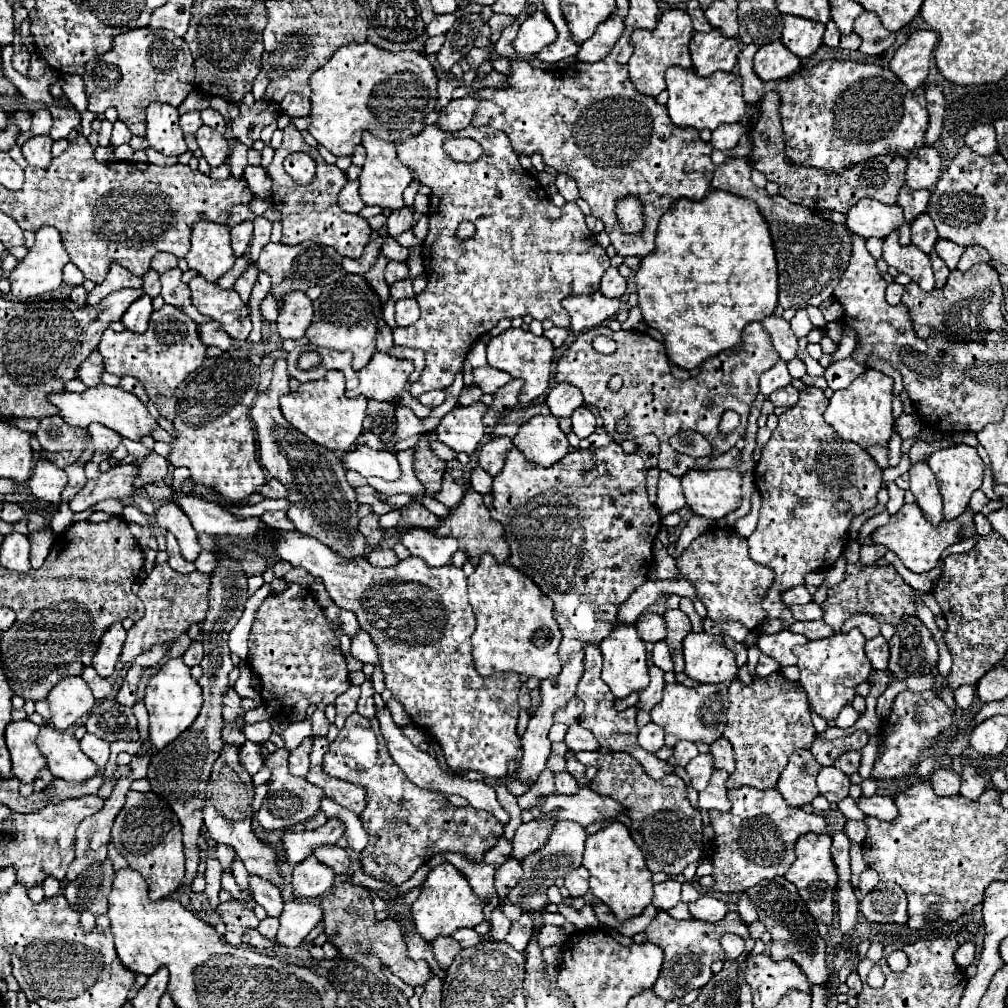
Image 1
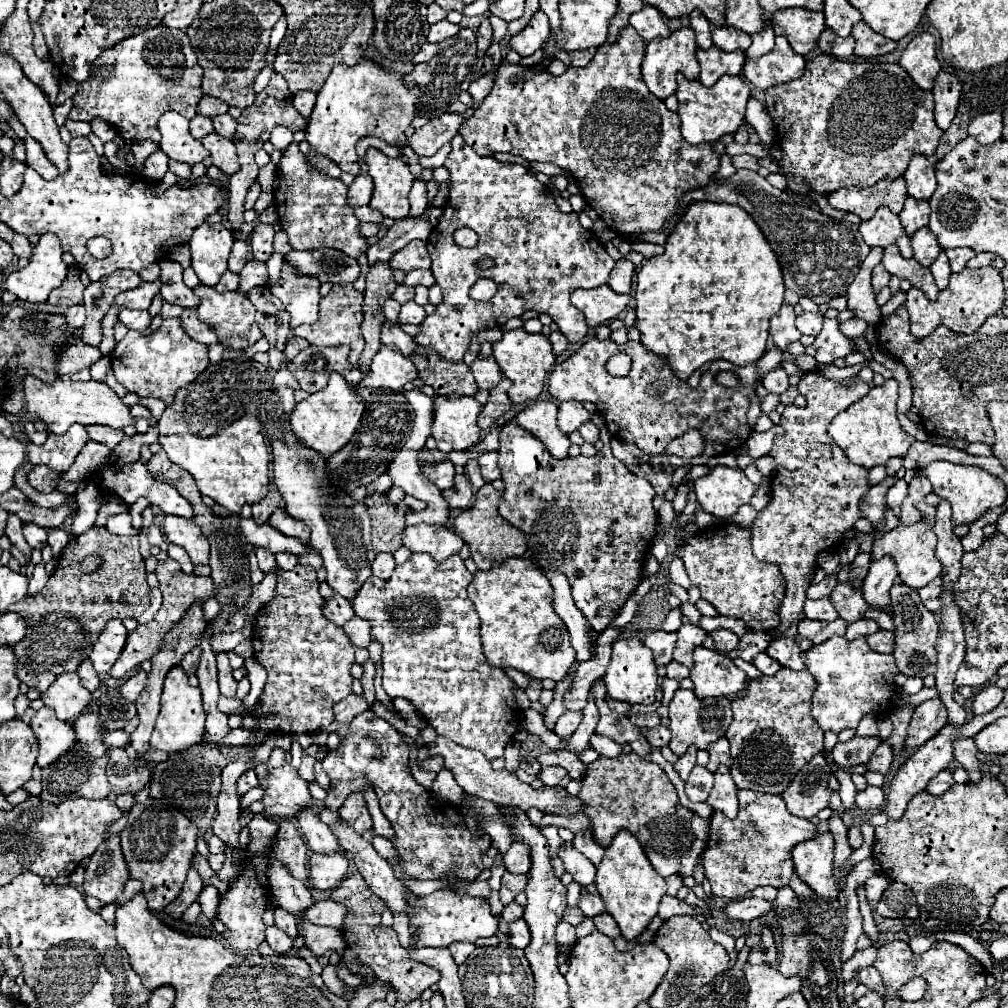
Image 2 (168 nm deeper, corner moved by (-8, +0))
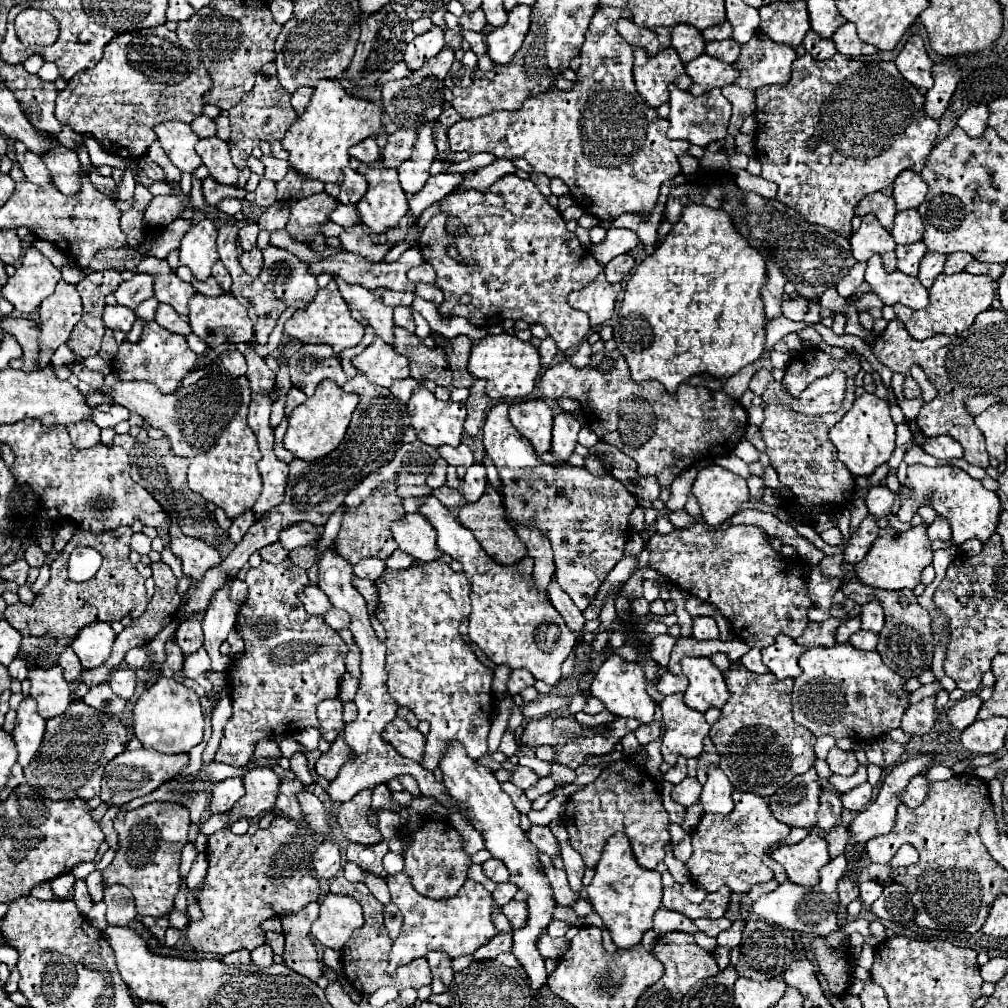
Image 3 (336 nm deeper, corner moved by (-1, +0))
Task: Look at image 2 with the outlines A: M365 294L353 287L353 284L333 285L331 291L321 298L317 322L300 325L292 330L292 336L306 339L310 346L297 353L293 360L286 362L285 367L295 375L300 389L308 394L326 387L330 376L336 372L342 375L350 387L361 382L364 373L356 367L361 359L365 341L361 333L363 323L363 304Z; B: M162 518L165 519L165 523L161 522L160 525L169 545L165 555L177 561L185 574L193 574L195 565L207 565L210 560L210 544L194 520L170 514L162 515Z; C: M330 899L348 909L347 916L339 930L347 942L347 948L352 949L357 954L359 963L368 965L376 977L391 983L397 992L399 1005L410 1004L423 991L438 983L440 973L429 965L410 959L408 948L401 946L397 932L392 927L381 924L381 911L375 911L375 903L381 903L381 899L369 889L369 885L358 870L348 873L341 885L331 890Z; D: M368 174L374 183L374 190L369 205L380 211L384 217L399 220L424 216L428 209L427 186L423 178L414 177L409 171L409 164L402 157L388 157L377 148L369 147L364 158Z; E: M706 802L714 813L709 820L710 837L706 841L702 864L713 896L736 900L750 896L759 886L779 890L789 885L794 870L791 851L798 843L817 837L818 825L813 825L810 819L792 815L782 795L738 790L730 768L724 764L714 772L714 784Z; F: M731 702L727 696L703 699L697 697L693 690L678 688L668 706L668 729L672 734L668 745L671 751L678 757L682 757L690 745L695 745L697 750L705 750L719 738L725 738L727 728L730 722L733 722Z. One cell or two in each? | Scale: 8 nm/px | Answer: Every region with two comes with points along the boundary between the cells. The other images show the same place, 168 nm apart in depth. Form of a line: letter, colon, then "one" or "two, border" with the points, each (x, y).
A: two, border (310, 346), (346, 344), (350, 348), (348, 360), (355, 366)
B: two, border (168, 543), (172, 542), (180, 545), (186, 551), (193, 566)
C: one
D: two, border (415, 178), (407, 195), (409, 202), (408, 215)
E: two, border (738, 790), (736, 793), (738, 810), (735, 816), (729, 818), (720, 810), (714, 811)
F: one

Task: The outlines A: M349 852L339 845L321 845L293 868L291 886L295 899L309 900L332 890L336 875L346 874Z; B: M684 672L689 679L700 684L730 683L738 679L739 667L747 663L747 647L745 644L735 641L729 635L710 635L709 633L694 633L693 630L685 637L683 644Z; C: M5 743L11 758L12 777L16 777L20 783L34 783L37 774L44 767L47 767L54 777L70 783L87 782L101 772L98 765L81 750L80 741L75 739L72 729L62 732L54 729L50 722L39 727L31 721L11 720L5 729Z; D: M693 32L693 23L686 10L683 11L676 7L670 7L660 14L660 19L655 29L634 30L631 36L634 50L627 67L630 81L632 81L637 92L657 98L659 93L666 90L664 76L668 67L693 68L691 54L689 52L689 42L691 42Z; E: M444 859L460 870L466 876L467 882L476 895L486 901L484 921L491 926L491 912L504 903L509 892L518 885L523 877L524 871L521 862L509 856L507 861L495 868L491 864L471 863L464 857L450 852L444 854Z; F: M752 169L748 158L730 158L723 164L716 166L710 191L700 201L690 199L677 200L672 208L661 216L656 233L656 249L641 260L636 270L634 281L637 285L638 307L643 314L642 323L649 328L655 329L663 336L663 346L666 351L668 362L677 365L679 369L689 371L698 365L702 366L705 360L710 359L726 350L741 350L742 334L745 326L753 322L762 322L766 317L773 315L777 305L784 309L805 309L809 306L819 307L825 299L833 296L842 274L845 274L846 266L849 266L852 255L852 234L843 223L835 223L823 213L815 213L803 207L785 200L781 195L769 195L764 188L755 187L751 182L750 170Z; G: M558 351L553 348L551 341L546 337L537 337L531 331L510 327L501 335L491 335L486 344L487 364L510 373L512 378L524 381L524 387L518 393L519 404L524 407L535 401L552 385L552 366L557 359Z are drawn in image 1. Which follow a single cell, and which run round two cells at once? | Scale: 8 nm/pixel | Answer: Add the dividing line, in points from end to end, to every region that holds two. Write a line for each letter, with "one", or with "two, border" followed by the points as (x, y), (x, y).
A: two, border (312, 853), (324, 863), (336, 874)
B: two, border (722, 635), (722, 643), (732, 653), (738, 667)
C: two, border (40, 727), (35, 737), (35, 743), (39, 752), (44, 757), (46, 766)
D: one
E: two, border (496, 868), (493, 874), (493, 886), (500, 903)
F: two, border (710, 190), (726, 190), (742, 196), (757, 207), (768, 227), (774, 248), (778, 303)
G: one

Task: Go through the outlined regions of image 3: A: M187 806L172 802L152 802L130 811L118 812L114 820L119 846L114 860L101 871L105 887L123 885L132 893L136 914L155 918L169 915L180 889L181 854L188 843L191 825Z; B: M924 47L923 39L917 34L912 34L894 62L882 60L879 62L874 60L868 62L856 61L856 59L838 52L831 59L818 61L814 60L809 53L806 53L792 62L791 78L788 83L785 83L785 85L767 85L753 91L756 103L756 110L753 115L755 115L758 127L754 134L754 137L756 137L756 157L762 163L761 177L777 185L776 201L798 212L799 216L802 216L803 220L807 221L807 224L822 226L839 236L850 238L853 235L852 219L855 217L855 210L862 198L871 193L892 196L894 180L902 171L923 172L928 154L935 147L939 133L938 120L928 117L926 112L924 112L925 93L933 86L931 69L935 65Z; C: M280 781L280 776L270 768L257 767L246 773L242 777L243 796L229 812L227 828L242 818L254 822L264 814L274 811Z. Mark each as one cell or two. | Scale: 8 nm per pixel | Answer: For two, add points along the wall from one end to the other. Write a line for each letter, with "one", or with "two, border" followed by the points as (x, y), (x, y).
A: one
B: two, border (894, 62), (897, 70), (924, 94)
C: one

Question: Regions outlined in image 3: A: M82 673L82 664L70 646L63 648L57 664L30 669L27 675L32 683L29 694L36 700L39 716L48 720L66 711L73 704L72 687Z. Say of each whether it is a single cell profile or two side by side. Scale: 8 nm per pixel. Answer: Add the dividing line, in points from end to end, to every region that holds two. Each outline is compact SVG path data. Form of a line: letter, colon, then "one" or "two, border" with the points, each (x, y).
A: two, border (57, 664), (62, 670), (62, 675), (72, 685)

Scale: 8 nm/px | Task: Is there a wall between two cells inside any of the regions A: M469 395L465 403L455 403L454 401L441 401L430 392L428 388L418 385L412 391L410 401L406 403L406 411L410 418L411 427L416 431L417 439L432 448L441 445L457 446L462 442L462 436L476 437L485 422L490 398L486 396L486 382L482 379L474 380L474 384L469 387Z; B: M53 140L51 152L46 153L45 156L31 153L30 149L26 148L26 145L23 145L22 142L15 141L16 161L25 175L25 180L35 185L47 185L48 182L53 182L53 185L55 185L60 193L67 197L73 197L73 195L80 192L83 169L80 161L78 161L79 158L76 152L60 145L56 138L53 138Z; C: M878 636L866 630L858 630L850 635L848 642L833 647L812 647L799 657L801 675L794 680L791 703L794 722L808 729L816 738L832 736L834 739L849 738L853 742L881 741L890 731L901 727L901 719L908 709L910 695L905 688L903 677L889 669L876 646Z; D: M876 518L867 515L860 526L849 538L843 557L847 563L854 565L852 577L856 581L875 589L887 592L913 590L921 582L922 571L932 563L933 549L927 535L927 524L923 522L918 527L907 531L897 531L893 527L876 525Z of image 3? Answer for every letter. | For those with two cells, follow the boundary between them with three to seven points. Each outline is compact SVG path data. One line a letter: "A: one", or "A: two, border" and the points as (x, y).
A: two, border (464, 403), (466, 413), (462, 427), (465, 434)
B: two, border (42, 156), (41, 158), (49, 171), (51, 181)
C: two, border (847, 642), (858, 649), (875, 650)
D: two, border (879, 529), (865, 554), (854, 565)

